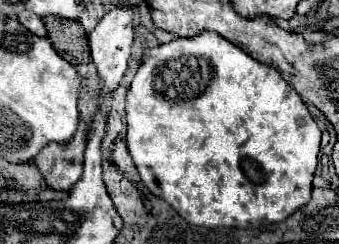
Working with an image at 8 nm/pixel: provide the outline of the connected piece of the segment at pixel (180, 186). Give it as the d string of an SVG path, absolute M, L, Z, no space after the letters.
M203 32L193 38L177 38L157 48L147 50L143 54L143 62L127 92L127 148L129 148L129 154L137 166L137 172L143 184L149 188L151 194L165 200L169 206L173 206L183 220L195 226L249 228L287 220L295 210L299 210L311 200L319 142L321 142L321 130L315 124L313 116L309 114L301 96L295 92L295 88L291 88L275 68L255 62L241 48L227 42L219 34Z

